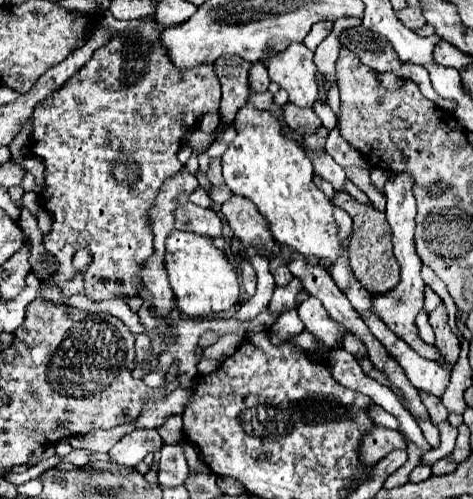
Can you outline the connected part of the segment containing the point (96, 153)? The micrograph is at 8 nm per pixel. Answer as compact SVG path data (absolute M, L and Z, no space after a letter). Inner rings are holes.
M156 21L150 23L142 23L136 29L124 29L124 31L116 31L112 35L112 39L94 51L92 59L88 63L84 63L84 67L72 75L60 89L56 89L48 99L40 101L32 113L32 139L30 139L30 151L32 155L40 157L44 161L46 173L44 173L44 191L42 191L42 201L46 211L52 215L54 223L52 223L52 231L44 237L44 245L46 251L50 255L54 255L54 259L60 263L58 271L54 275L50 275L46 279L46 283L60 283L60 291L64 291L64 295L88 295L90 299L128 299L128 297L136 297L138 291L138 271L140 271L140 263L144 259L148 259L152 255L152 231L148 227L148 211L154 203L154 195L158 195L164 179L176 175L176 171L180 171L180 161L176 157L176 151L182 145L182 137L186 131L190 131L192 127L196 127L198 119L208 113L208 111L218 111L220 105L220 81L214 73L214 69L210 65L198 65L192 69L178 69L176 65L172 65L170 57L166 55L166 49L160 47L160 33L162 27ZM78 249L88 249L92 255L92 263L78 271L72 267L72 257Z

